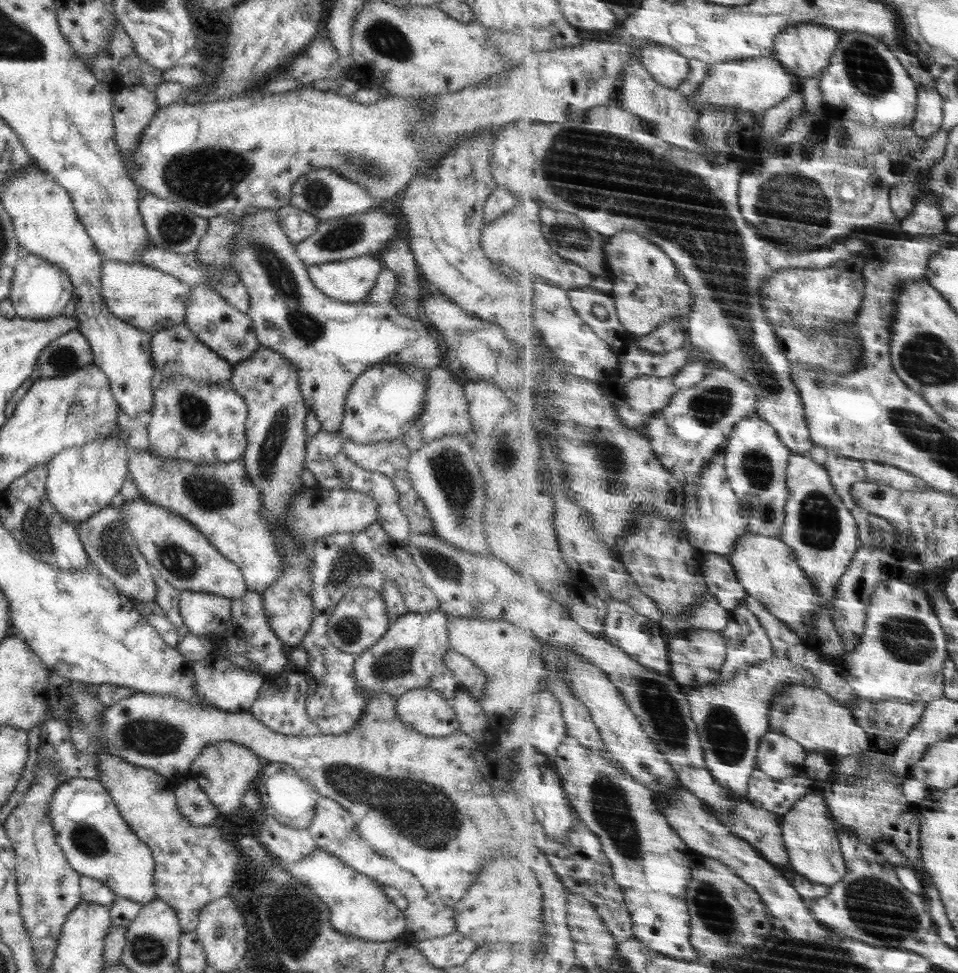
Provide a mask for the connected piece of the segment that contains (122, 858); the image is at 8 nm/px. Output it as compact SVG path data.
M71 778L68 780L64 780L60 784L60 786L56 786L56 792L52 794L52 800L48 802L48 818L52 819L52 827L54 827L54 833L56 833L56 843L60 846L60 849L64 851L64 855L66 855L66 859L68 859L68 863L70 866L81 875L89 876L90 878L95 878L100 882L104 883L116 897L126 898L131 902L140 903L141 905L151 902L156 899L156 894L154 892L154 868L155 868L155 860L152 856L152 851L148 845L145 845L134 832L128 826L128 823L124 820L124 817L120 814L118 807L116 807L116 803L112 801L112 797L108 790L102 786L102 783L99 779L89 779L89 778Z

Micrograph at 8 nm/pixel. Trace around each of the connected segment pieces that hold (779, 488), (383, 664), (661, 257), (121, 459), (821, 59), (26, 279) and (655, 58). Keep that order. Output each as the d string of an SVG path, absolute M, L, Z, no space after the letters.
M756 414L740 422L724 451L731 484L743 502L743 510L751 521L751 532L783 538L787 522L787 504L791 498L788 467L794 452L780 437L779 431Z
M442 610L403 614L389 625L379 641L362 654L356 655L356 685L372 696L400 696L409 692L408 690L428 688L440 694L448 704L452 704L461 688L443 661L443 656L450 649L449 644L448 617Z
M624 230L624 234L612 238L608 246L607 276L614 283L612 296L616 298L620 320L633 336L634 345L640 337L656 331L662 322L692 312L692 292L678 263L663 247L642 238L634 230Z
M121 431L117 438L66 448L47 463L47 498L64 518L77 526L118 500L129 473L127 439L128 433Z
M800 23L796 26L790 26L780 34L774 45L774 56L782 61L790 72L801 81L813 77L822 78L824 70L832 64L841 41L842 34L838 33L835 28L817 23Z
M27 253L24 257L18 259L14 268L12 286L8 296L15 310L14 316L33 321L52 319L63 314L63 308L68 304L68 300L70 300L72 295L72 283L68 275L58 265L32 253Z
M646 45L639 55L655 80L666 87L678 90L691 74L691 59L670 46Z

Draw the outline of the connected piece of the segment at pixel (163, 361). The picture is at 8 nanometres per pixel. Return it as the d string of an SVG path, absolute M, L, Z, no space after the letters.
M185 323L177 324L152 335L152 361L156 367L157 378L172 376L192 377L208 384L230 380L232 365L219 354L212 352Z

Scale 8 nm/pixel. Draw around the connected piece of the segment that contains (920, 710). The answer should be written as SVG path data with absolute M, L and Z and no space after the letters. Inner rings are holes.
M860 698L852 707L852 712L858 719L860 726L868 731L872 741L871 749L894 752L922 720L928 706L929 704L926 702L905 701L898 698L884 701Z

